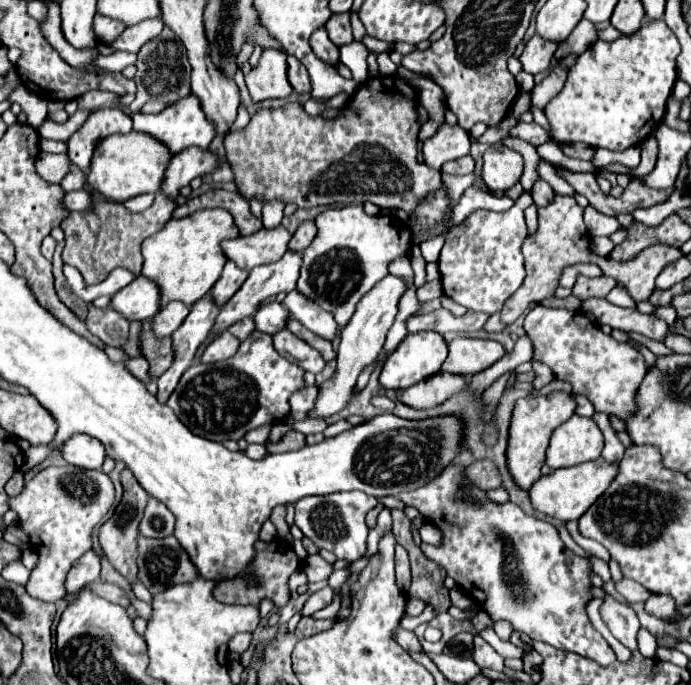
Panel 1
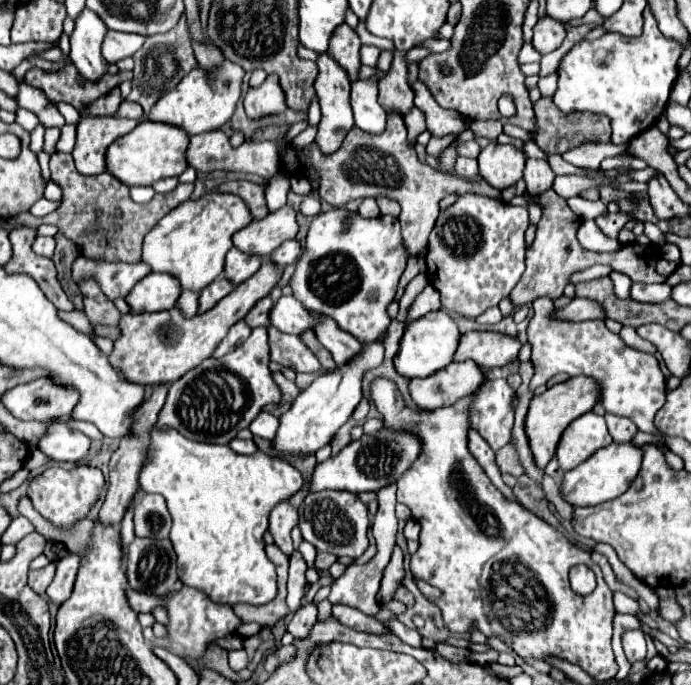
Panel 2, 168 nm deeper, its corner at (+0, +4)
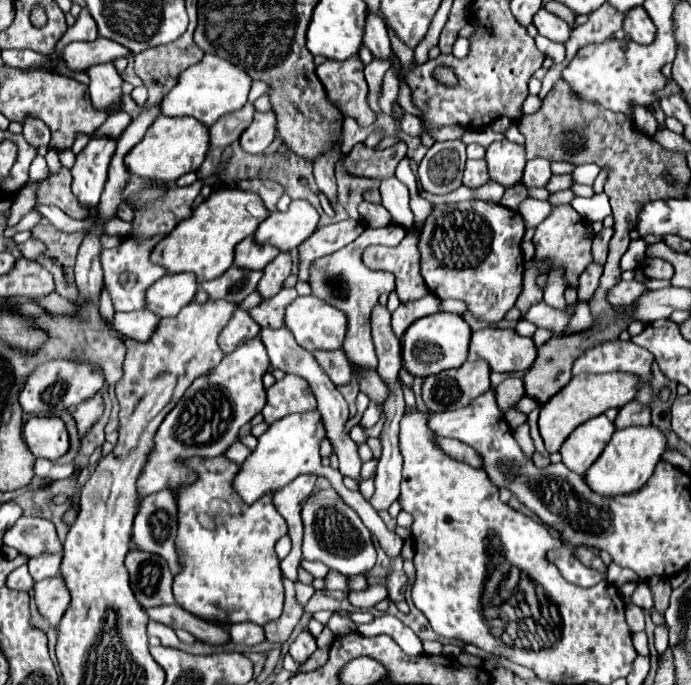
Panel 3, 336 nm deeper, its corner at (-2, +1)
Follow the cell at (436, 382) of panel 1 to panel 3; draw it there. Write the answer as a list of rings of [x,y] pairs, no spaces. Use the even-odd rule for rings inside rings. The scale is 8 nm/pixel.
[[[484,361],[428,375],[422,385],[422,399],[434,413],[466,407],[472,399],[490,389],[490,367]]]

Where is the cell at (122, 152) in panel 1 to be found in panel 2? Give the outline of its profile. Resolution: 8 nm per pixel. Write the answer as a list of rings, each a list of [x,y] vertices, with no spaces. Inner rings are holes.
[[[140,122],[130,134],[116,140],[116,144],[110,144],[106,154],[106,166],[110,174],[114,174],[120,182],[128,186],[152,186],[154,182],[162,178],[180,176],[186,168],[186,148],[188,148],[190,136],[182,132],[182,128],[170,128],[168,124],[158,122]]]

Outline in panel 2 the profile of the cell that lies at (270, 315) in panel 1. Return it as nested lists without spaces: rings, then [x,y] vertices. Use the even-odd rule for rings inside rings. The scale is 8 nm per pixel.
[[[292,294],[282,296],[274,304],[270,312],[270,320],[272,320],[272,326],[276,326],[280,332],[296,334],[296,336],[300,336],[306,330],[312,330],[320,322],[318,316],[308,308],[304,308],[302,302],[296,300]]]

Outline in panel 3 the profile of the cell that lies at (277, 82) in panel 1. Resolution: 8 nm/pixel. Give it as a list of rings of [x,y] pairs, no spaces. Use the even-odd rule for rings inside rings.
[[[256,111],[250,127],[240,135],[240,145],[248,153],[262,153],[276,137],[276,115],[274,111]]]

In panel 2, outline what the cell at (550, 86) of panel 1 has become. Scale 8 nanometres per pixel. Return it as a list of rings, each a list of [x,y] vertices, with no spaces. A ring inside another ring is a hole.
[[[550,74],[546,78],[540,78],[538,86],[540,86],[542,96],[554,96],[554,92],[556,92],[556,80],[558,80],[556,74]]]

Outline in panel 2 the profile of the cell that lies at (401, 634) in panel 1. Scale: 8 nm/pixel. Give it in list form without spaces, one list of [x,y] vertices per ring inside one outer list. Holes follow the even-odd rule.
[[[336,604],[332,606],[332,614],[334,618],[340,622],[340,624],[346,624],[350,628],[356,628],[356,630],[366,630],[366,632],[388,632],[378,620],[362,614],[360,610],[356,608],[350,608],[350,606],[344,606],[344,604]]]

